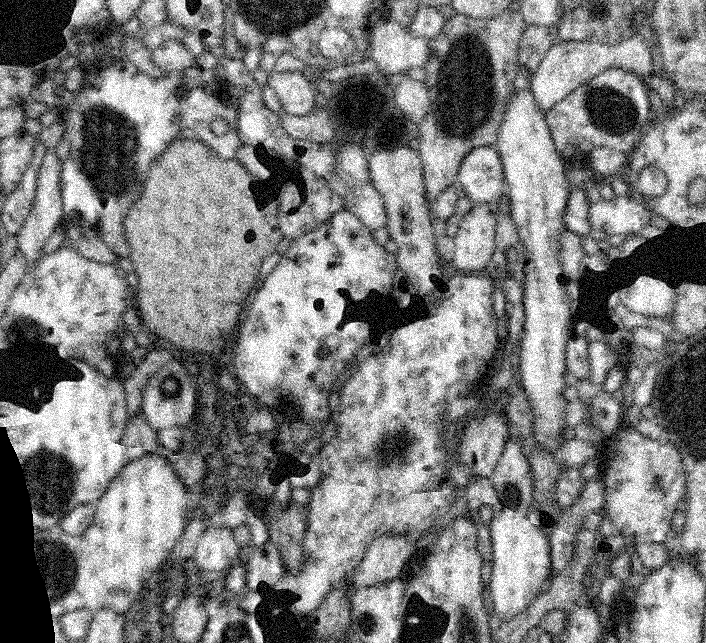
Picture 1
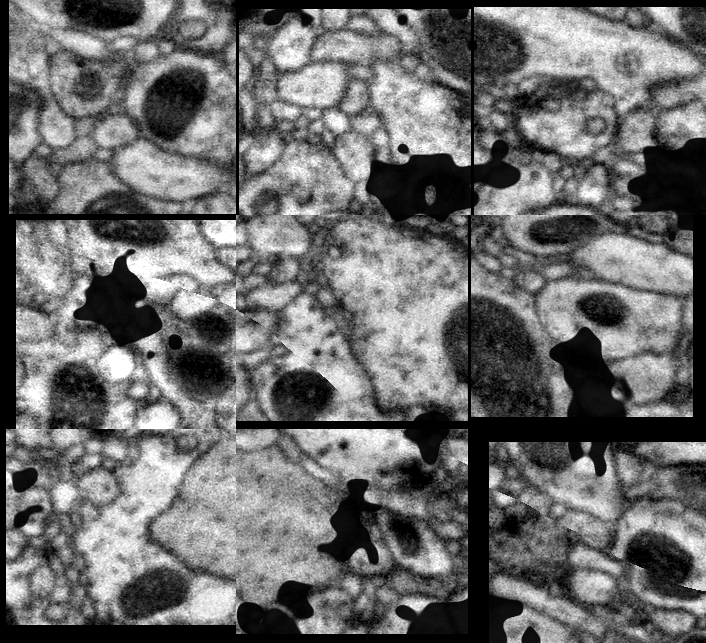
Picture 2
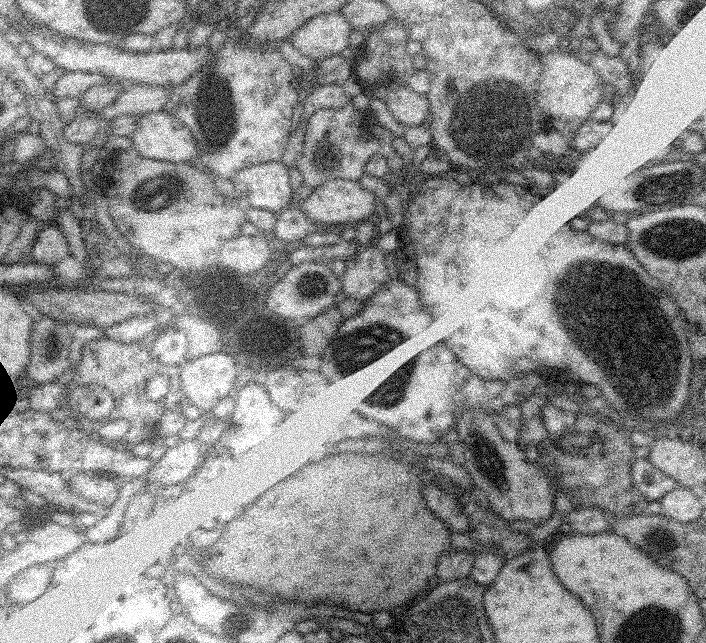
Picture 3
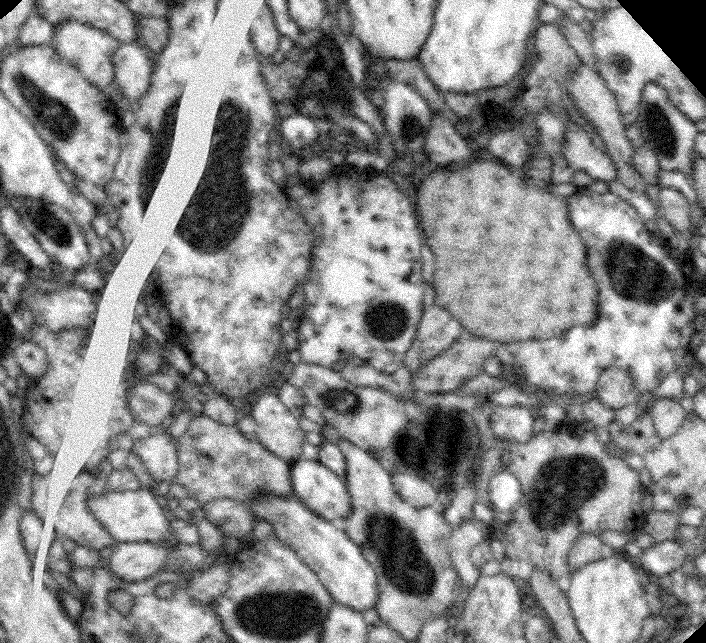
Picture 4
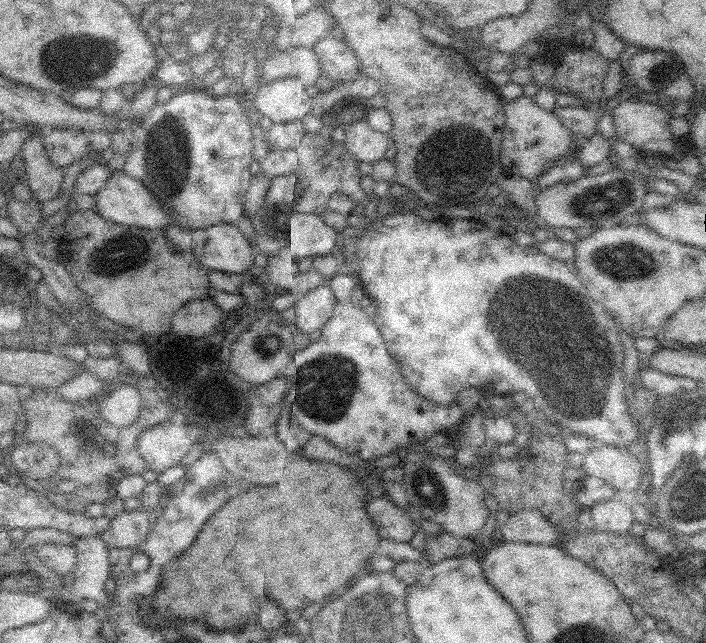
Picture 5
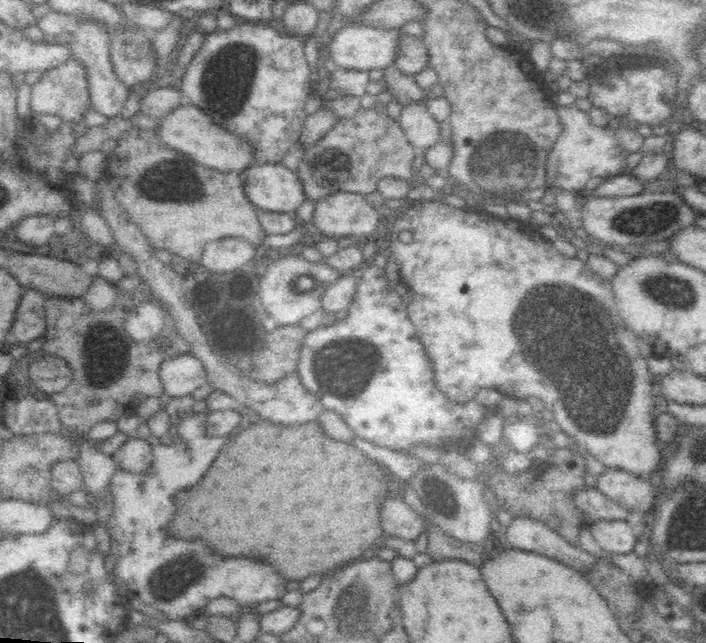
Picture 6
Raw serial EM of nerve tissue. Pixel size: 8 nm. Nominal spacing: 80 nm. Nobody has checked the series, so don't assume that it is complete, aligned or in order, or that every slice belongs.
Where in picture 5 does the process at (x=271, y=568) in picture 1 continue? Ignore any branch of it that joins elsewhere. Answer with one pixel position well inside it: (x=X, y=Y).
(x=617, y=466)

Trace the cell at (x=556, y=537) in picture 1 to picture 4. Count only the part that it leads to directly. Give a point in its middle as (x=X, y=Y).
(x=10, y=225)

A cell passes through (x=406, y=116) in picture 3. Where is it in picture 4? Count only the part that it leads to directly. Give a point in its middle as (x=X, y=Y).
(x=158, y=452)

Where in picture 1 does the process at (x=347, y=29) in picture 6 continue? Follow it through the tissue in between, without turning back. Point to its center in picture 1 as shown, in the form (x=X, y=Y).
(x=646, y=286)

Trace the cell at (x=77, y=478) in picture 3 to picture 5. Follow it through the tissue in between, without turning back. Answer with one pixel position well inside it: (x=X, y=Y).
(x=61, y=558)

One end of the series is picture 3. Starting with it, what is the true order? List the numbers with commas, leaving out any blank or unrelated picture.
3, 5, 6, 2, 4, 1

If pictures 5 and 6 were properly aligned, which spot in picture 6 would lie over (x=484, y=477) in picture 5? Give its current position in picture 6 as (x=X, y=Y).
(x=489, y=480)

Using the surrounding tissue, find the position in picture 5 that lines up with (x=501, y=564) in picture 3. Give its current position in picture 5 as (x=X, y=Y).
(x=423, y=564)

